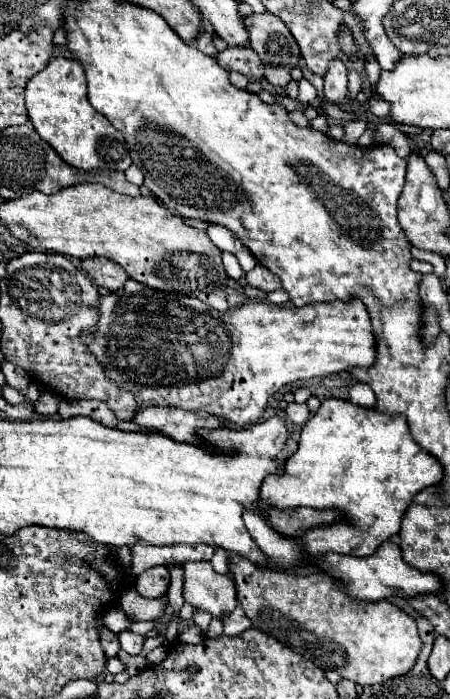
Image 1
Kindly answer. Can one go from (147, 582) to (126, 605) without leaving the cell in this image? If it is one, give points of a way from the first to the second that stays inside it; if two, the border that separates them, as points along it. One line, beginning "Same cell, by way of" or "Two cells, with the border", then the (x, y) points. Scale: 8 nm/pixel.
Two cells, with the border (133, 590), (136, 592), (136, 594), (139, 594), (141, 597), (147, 599), (156, 599), (166, 594)

